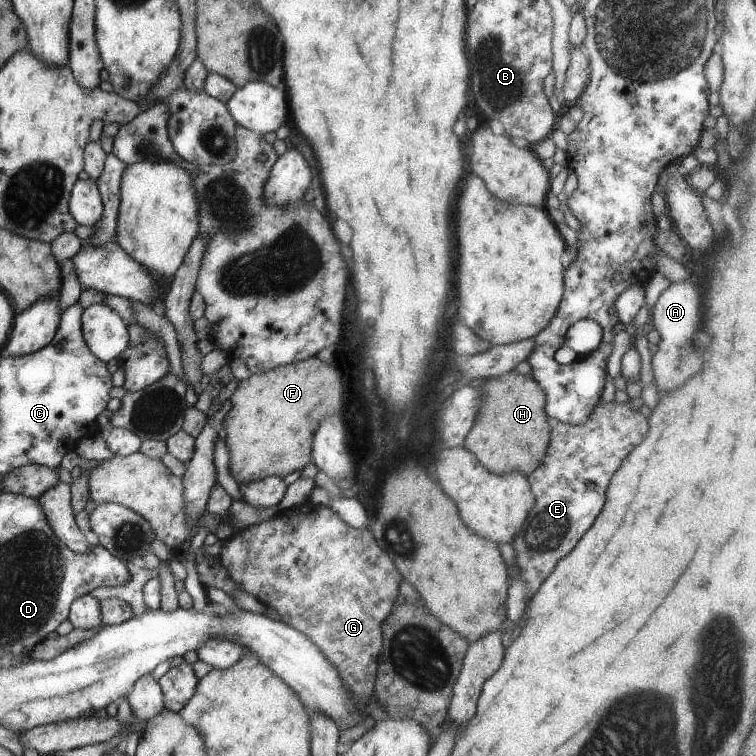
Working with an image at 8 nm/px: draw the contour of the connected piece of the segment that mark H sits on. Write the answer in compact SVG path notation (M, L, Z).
M513 370L507 372L506 377L489 378L479 388L485 394L485 402L465 435L464 447L493 474L521 472L525 477L529 476L541 464L549 442L549 418L544 413L543 389L530 374L521 375Z

